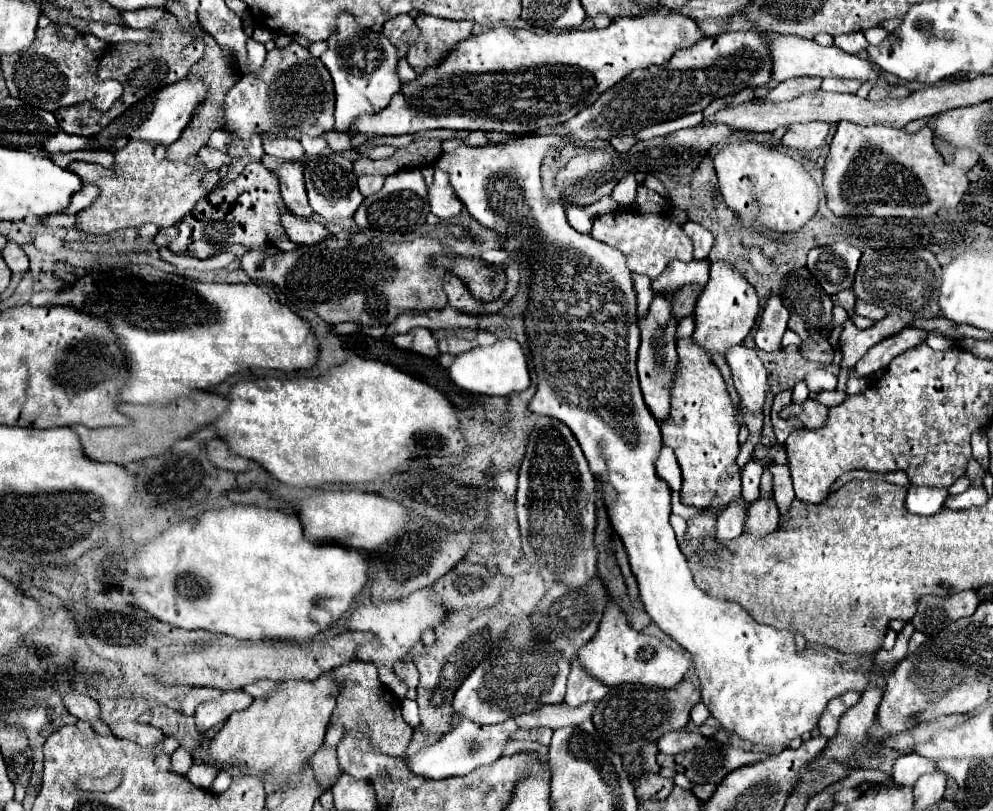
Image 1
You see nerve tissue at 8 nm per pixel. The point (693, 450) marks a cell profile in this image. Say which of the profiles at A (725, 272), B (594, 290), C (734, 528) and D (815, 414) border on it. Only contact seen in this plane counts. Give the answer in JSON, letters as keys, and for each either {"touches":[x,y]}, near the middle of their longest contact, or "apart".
{"A":{"touches":[699,345]},"B":{"touches":[661,434]},"C":{"touches":[731,501]},"D":"apart"}

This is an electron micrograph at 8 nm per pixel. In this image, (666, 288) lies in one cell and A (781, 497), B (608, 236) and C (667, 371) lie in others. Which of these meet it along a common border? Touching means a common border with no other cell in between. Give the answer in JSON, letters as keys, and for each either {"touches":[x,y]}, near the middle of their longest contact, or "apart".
{"A":"apart","B":{"touches":[669,263]},"C":{"touches":[679,291]}}

